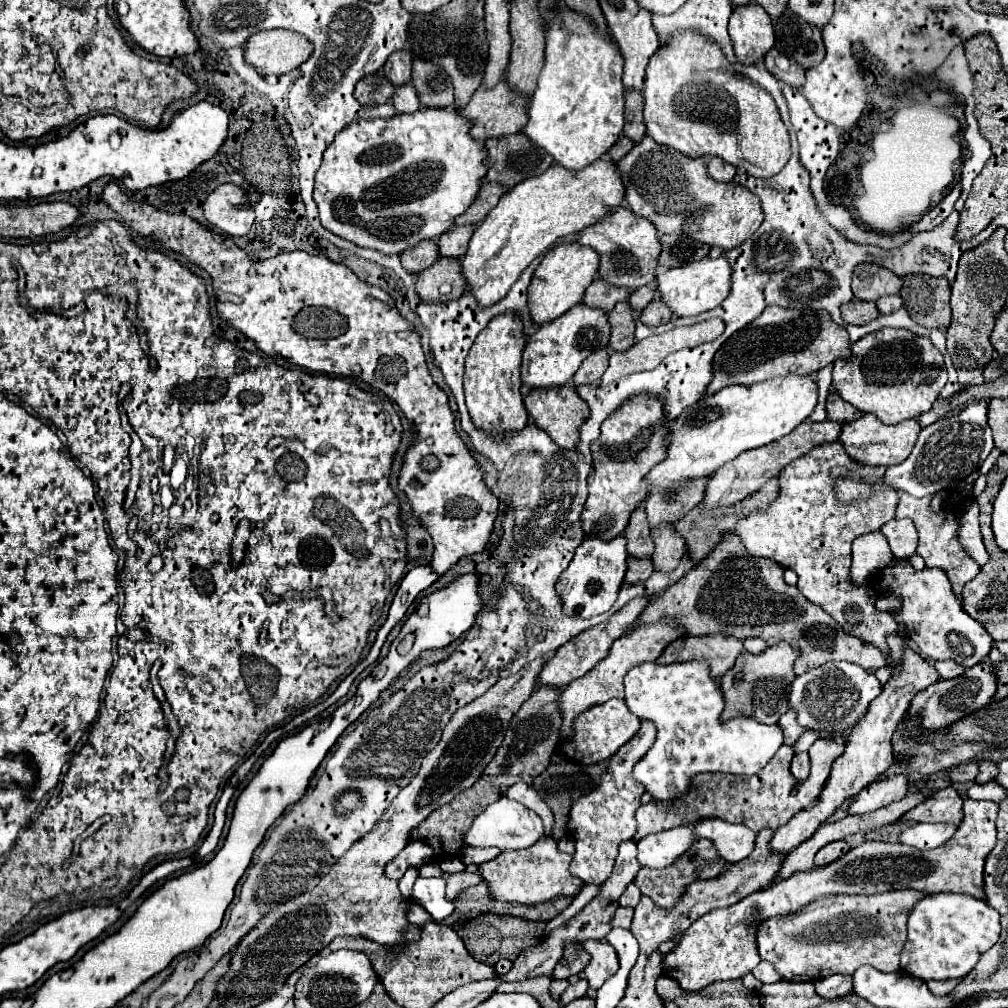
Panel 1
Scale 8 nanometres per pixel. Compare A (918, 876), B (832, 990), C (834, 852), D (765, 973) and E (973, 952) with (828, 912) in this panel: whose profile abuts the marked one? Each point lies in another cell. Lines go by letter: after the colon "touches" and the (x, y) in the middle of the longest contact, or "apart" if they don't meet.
A: touches (826, 896)
B: touches (833, 973)
C: apart
D: touches (773, 967)
E: touches (907, 931)

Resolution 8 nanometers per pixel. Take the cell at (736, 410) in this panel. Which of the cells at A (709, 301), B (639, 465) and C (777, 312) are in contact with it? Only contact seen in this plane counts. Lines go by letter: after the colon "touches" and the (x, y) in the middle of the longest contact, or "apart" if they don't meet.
A: apart
B: touches (659, 461)
C: touches (760, 381)

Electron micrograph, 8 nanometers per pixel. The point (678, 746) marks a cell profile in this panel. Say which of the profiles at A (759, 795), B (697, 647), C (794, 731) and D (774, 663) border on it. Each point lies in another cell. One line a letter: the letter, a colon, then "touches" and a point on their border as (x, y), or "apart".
A: touches (722, 773)
B: touches (690, 660)
C: touches (782, 733)
D: touches (738, 714)

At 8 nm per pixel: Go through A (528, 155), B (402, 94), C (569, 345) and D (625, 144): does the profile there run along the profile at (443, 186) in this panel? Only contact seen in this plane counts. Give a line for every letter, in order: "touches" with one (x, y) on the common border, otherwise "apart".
A: touches (485, 161)
B: touches (408, 113)
C: apart
D: apart

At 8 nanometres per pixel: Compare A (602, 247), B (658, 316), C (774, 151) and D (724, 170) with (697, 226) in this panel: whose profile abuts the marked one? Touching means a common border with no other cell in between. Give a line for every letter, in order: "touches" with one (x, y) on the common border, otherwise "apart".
A: touches (643, 217)
B: apart
C: touches (672, 148)
D: touches (715, 179)

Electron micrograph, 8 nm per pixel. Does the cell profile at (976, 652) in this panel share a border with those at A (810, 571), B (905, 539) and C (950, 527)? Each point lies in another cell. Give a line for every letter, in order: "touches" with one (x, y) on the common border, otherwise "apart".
A: touches (894, 619)
B: touches (900, 558)
C: touches (948, 579)

